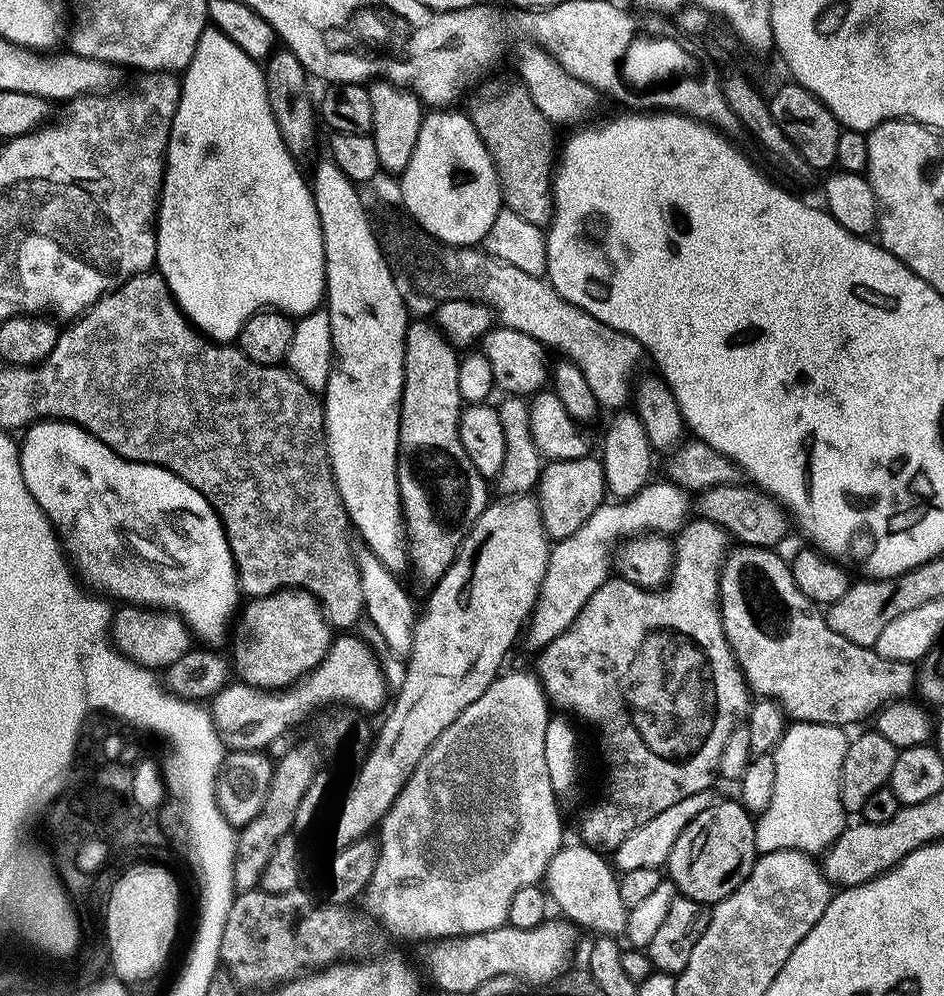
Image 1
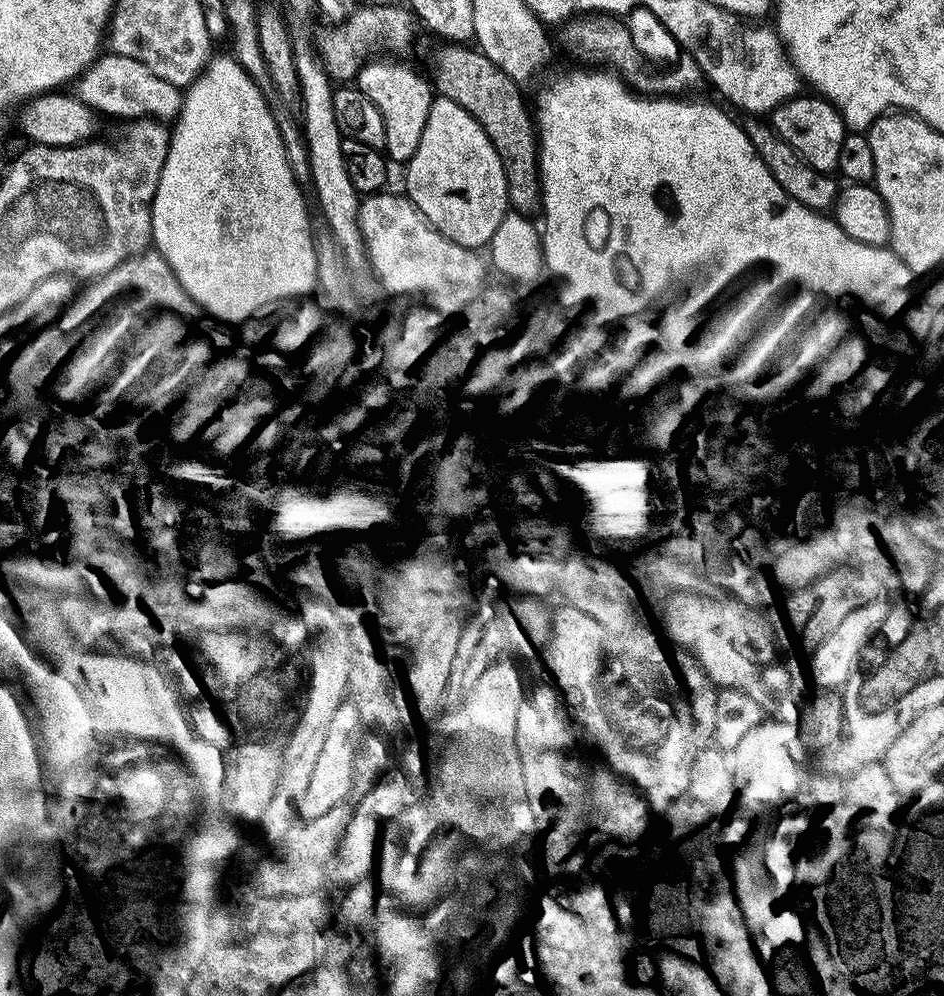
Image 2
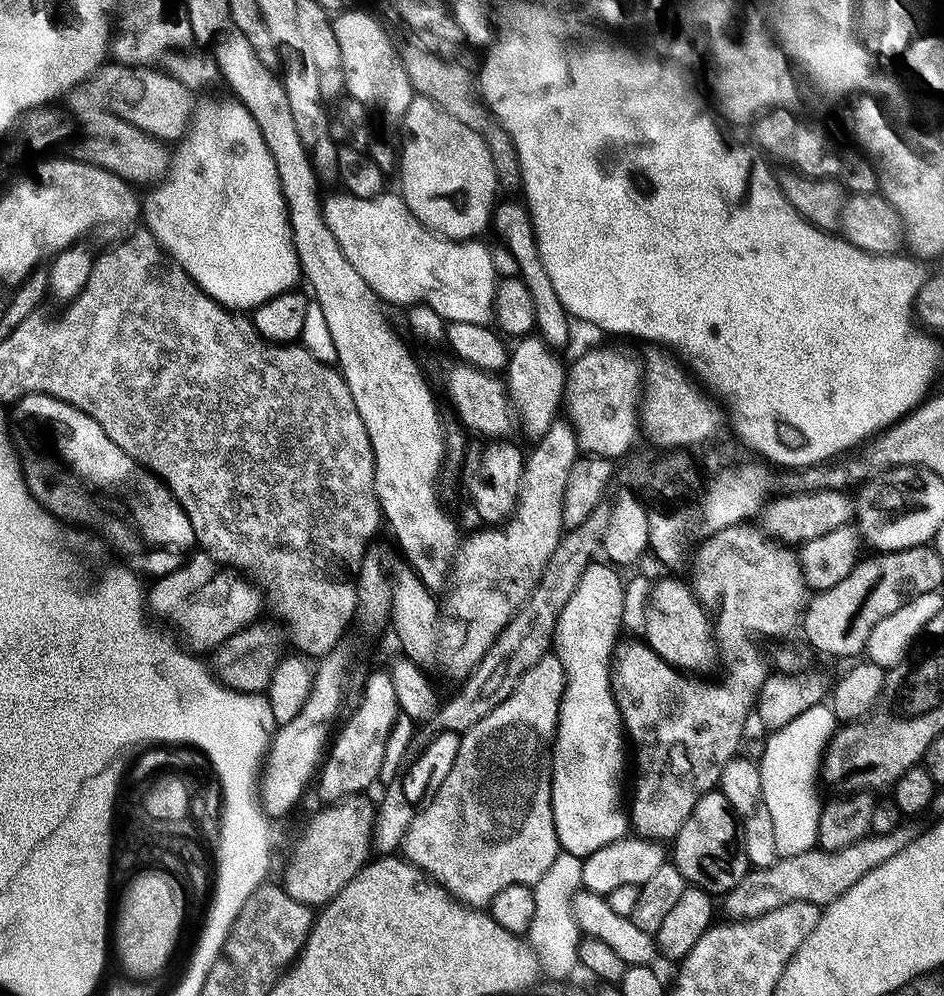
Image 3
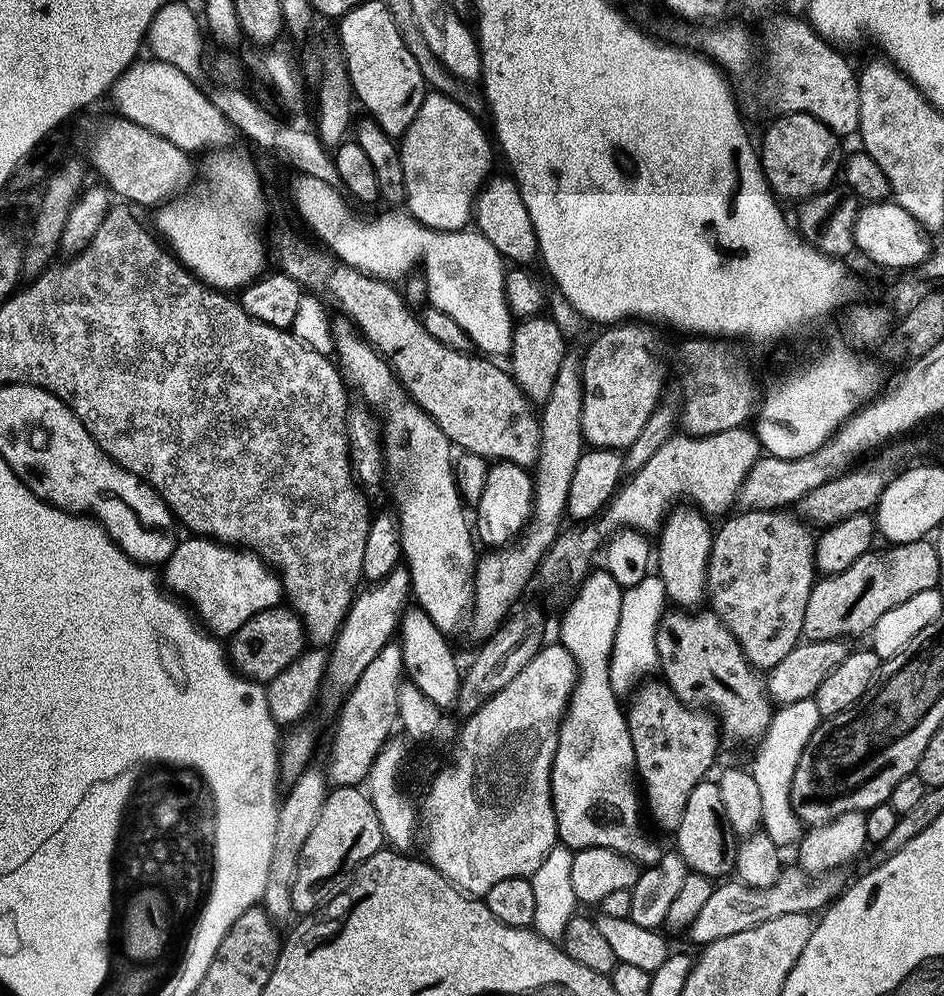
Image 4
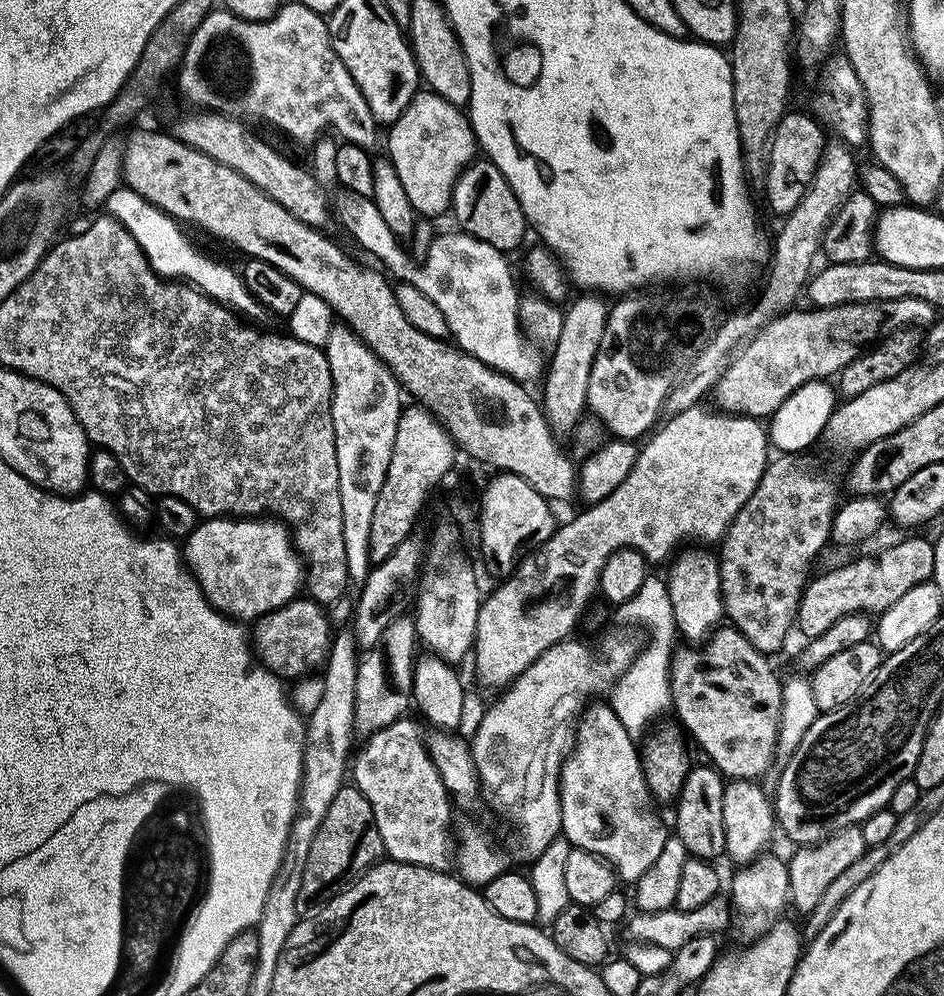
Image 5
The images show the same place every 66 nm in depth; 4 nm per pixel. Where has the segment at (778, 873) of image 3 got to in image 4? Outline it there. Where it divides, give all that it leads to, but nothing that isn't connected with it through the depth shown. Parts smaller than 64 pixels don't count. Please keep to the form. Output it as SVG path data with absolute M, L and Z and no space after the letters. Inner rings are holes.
M793 866L793 868L785 867L779 878L768 888L751 888L749 884L741 884L736 878L717 883L713 887L706 906L702 906L698 918L694 918L694 922L688 925L686 935L697 946L703 946L718 938L730 938L730 934L742 934L742 930L750 930L782 914L819 913L844 891L846 887L844 874L840 870L809 874L803 868ZM728 882L729 884L724 884Z

